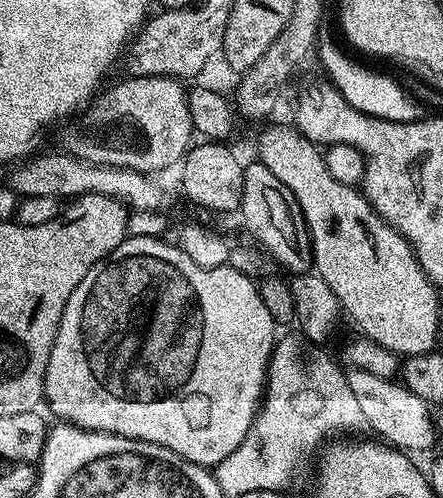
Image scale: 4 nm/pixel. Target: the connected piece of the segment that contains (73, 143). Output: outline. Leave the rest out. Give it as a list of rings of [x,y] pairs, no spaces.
[[[127,76],[125,80],[112,86],[110,90],[107,88],[89,106],[88,112],[81,118],[82,125],[76,126],[70,135],[69,152],[94,165],[124,167],[132,171],[158,175],[161,169],[174,164],[177,166],[185,158],[192,145],[190,137],[195,136],[187,86],[182,86],[185,84],[176,77]]]

